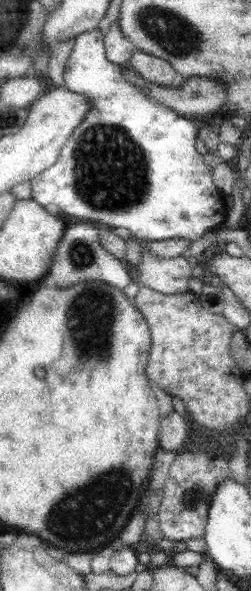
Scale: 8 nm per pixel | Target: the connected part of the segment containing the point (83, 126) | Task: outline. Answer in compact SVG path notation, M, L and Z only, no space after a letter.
M100 30L88 31L88 33L82 33L74 38L74 49L72 49L72 53L70 53L70 57L68 57L68 61L64 65L64 87L72 90L72 92L76 92L76 94L84 94L90 100L90 109L84 115L82 123L74 129L72 135L68 138L64 147L62 147L55 165L48 167L48 169L30 180L32 186L31 197L34 198L34 201L40 202L40 205L45 208L62 211L68 213L68 215L74 215L74 217L81 220L87 221L91 219L93 222L101 221L109 225L112 229L124 227L124 229L130 230L133 237L138 237L148 242L179 238L194 243L194 241L198 241L198 239L204 237L206 233L212 233L212 231L217 231L221 228L224 221L228 219L226 215L229 209L224 202L225 195L218 190L214 182L214 170L204 162L202 155L198 154L198 151L194 148L197 134L194 119L178 115L165 105L158 103L154 99L150 99L140 88L125 80L122 70L126 66L108 61L105 52L105 35Z

